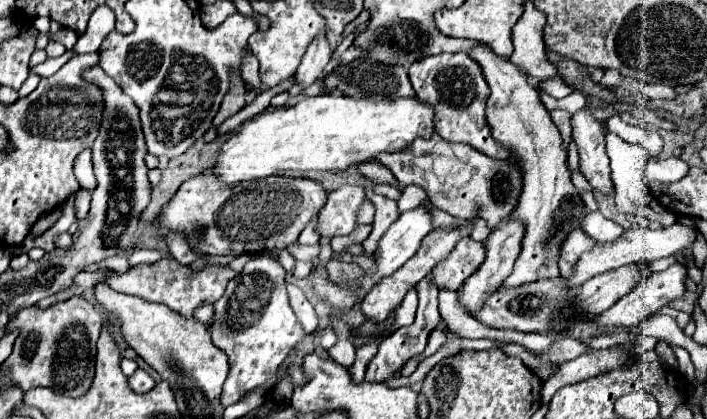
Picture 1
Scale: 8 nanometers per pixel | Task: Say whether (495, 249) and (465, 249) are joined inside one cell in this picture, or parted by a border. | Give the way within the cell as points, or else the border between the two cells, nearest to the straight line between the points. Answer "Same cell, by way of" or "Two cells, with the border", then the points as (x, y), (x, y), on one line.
Two cells, with the border (467, 277), (470, 277), (471, 273), (474, 273), (475, 269), (478, 269), (479, 265), (483, 264), (483, 259), (485, 257), (483, 242)

